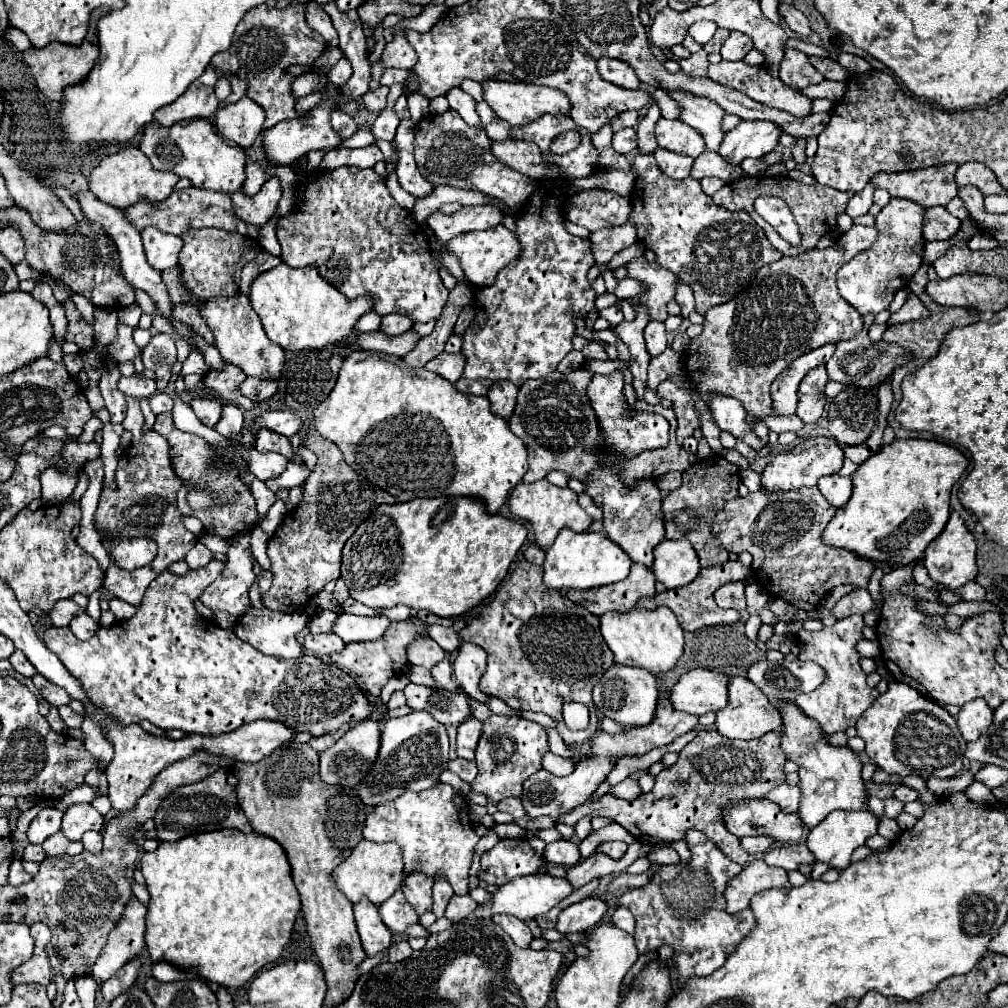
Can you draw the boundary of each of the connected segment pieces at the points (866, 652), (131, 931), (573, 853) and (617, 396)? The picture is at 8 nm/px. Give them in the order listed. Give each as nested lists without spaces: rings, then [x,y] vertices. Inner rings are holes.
[[[862,640],[862,642],[858,642],[858,654],[866,656],[866,658],[876,658],[876,656],[880,656],[880,644],[872,642],[872,640]]]
[[[130,898],[126,904],[126,912],[120,924],[108,936],[106,946],[102,948],[90,976],[96,984],[102,984],[106,978],[114,976],[114,972],[124,966],[128,960],[138,956],[144,950],[144,930],[146,930],[146,906],[138,902],[138,898]]]
[[[558,840],[558,842],[546,844],[544,858],[546,858],[546,862],[550,862],[554,866],[572,868],[580,862],[580,852],[578,852],[578,846],[572,844],[570,840]]]
[[[614,372],[610,376],[594,374],[594,378],[588,386],[588,398],[600,420],[600,430],[604,434],[604,440],[614,448],[614,456],[618,456],[618,460],[620,460],[626,456],[636,456],[644,450],[666,446],[668,444],[668,428],[670,428],[668,420],[658,414],[650,414],[650,412],[640,412],[634,418],[630,418],[624,396],[622,396],[622,386],[624,386],[624,378],[620,372]]]

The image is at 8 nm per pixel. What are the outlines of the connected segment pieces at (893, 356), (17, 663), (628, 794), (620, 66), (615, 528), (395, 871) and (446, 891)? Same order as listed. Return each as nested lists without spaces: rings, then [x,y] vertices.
[[[862,330],[856,338],[852,340],[842,340],[836,344],[836,352],[834,356],[828,360],[826,368],[828,368],[828,378],[834,382],[840,382],[844,388],[846,386],[854,386],[854,388],[866,388],[866,390],[876,390],[888,376],[894,374],[896,368],[906,366],[914,356],[910,356],[910,352],[902,350],[902,346],[898,344],[886,344],[884,340],[880,342],[872,342],[866,334],[866,330]]]
[[[14,652],[12,656],[10,656],[10,664],[12,664],[12,668],[16,670],[16,672],[20,672],[22,676],[26,676],[26,678],[32,678],[32,676],[36,676],[38,672],[36,672],[36,668],[26,660],[26,656],[22,654],[22,652]]]
[[[626,778],[624,782],[612,786],[610,794],[614,794],[616,798],[638,798],[642,794],[642,790],[634,778]]]
[[[600,58],[598,60],[598,74],[606,82],[612,82],[612,84],[622,86],[622,88],[636,90],[640,86],[636,72],[626,62],[620,62],[620,60],[614,60],[614,58]]]
[[[600,468],[590,474],[586,482],[586,494],[594,498],[594,502],[604,510],[604,530],[606,536],[618,544],[632,562],[640,562],[644,566],[652,566],[654,548],[664,540],[664,520],[662,520],[662,496],[658,486],[652,480],[638,480],[634,488],[626,488],[614,468]]]
[[[362,840],[362,844],[358,844],[354,852],[350,852],[350,856],[338,868],[334,868],[332,878],[338,890],[344,892],[352,904],[356,904],[362,896],[366,896],[372,904],[380,906],[386,898],[390,898],[400,888],[404,880],[402,850],[394,842],[376,844],[370,840]]]
[[[436,880],[434,882],[434,914],[438,918],[444,916],[444,910],[446,910],[446,904],[448,900],[452,898],[452,888],[450,884],[446,884],[446,880]]]

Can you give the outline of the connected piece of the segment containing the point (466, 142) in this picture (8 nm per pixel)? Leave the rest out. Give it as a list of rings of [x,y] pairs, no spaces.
[[[448,110],[444,114],[428,114],[414,126],[414,158],[420,174],[434,186],[446,184],[462,190],[478,190],[482,194],[504,200],[510,208],[522,206],[538,186],[536,180],[506,168],[492,152],[490,140],[484,128],[468,126],[458,112]]]

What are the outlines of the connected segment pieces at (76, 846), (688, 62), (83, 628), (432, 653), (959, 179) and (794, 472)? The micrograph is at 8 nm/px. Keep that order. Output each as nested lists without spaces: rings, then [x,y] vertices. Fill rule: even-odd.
[[[56,832],[54,836],[46,838],[44,844],[42,844],[42,848],[44,848],[44,852],[46,852],[48,856],[60,856],[60,854],[70,854],[70,856],[74,856],[74,854],[80,854],[80,852],[84,850],[82,842],[72,842],[72,840],[68,840],[62,832]]]
[[[662,50],[662,52],[664,52],[664,56],[668,60],[676,60],[682,66],[682,72],[686,72],[688,76],[692,76],[692,78],[706,78],[706,72],[708,72],[710,64],[708,64],[708,54],[704,50],[698,50],[696,54],[692,54],[686,60],[676,58],[670,50]]]
[[[80,612],[80,614],[74,616],[74,620],[70,622],[70,630],[72,630],[80,640],[88,640],[88,638],[94,636],[94,632],[98,630],[98,624],[88,616],[88,612]]]
[[[416,636],[408,644],[408,664],[412,666],[422,666],[422,668],[432,668],[434,664],[442,662],[446,652],[430,638],[430,636]]]
[[[966,162],[958,166],[958,172],[954,176],[958,188],[962,186],[976,186],[982,194],[1006,194],[1004,188],[998,184],[994,172],[978,162]]]
[[[810,438],[802,444],[794,446],[792,450],[778,454],[772,458],[772,462],[764,468],[760,476],[762,490],[778,492],[778,490],[798,490],[802,486],[816,486],[820,476],[836,474],[842,468],[844,462],[844,450],[830,438]]]

